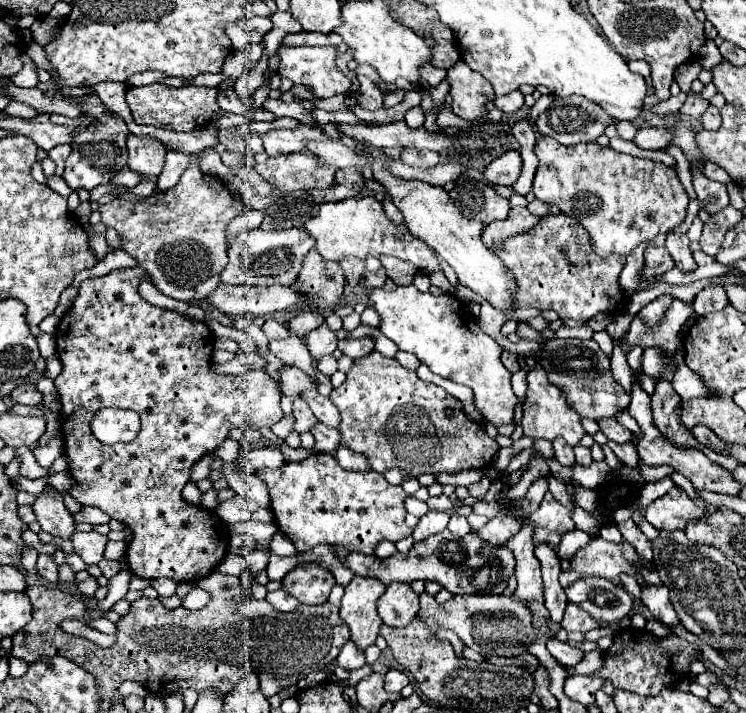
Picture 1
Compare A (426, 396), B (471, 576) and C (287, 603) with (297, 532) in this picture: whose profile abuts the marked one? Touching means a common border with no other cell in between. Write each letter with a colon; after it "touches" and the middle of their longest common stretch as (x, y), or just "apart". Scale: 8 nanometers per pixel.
A: touches (377, 471)
B: touches (362, 552)
C: apart

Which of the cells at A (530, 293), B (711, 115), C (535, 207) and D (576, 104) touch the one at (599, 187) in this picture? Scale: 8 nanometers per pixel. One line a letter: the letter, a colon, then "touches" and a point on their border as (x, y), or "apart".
A: touches (590, 236)
B: apart
C: touches (549, 204)
D: touches (566, 144)

